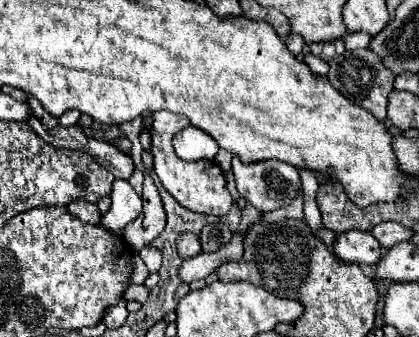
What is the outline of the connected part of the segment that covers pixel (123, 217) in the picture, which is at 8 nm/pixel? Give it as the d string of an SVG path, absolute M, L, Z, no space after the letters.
M114 180L112 186L112 208L100 220L100 226L114 234L124 234L124 228L134 222L142 212L142 198L126 180Z

